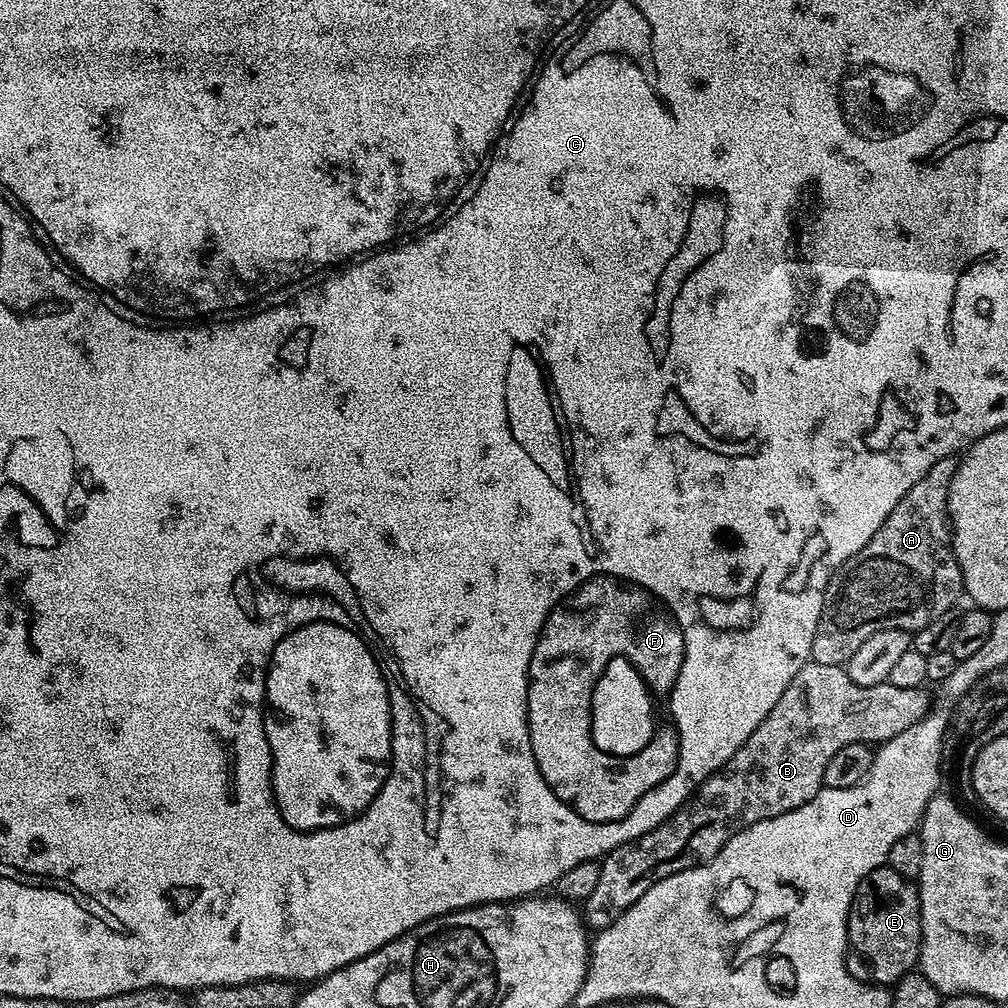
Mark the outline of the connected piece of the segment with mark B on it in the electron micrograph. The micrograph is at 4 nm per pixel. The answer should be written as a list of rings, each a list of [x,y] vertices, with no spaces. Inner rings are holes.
[[[815,662],[804,664],[802,670],[798,670],[798,674],[794,674],[794,682],[790,682],[790,686],[786,686],[786,694],[782,694],[782,698],[778,698],[774,710],[770,710],[770,714],[766,714],[766,718],[760,723],[758,730],[754,730],[754,734],[750,734],[750,738],[746,738],[746,742],[742,742],[742,746],[738,751],[713,776],[706,778],[700,783],[700,787],[696,789],[694,795],[669,820],[662,822],[654,830],[642,834],[638,839],[632,840],[629,844],[618,846],[599,861],[600,873],[598,874],[598,886],[594,886],[594,894],[590,894],[590,898],[583,901],[582,904],[582,916],[586,921],[587,927],[592,930],[603,930],[610,927],[613,920],[621,912],[625,912],[631,904],[638,902],[638,898],[642,898],[642,894],[646,894],[646,890],[650,890],[650,886],[654,886],[654,882],[658,882],[662,878],[670,878],[670,874],[678,874],[682,870],[692,868],[696,864],[707,862],[710,858],[714,858],[718,854],[718,850],[722,850],[722,846],[726,846],[726,842],[730,838],[734,838],[734,834],[738,834],[746,826],[754,826],[754,822],[769,820],[778,814],[786,814],[790,810],[794,810],[798,806],[810,802],[819,794],[821,788],[824,787],[826,766],[835,752],[842,750],[842,746],[850,746],[850,742],[876,746],[883,741],[894,738],[898,734],[902,734],[902,730],[910,730],[910,726],[914,726],[930,711],[930,703],[928,704],[926,693],[927,691],[924,688],[903,688],[902,686],[894,686],[889,683],[882,683],[878,686],[858,686],[858,682],[850,682],[850,674],[847,667],[826,666],[825,664]]]

